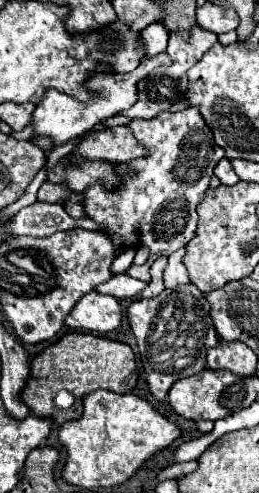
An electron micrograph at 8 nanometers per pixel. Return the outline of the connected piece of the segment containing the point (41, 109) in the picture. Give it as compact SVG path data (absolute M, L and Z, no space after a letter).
M157 54L153 58L143 58L143 62L127 74L97 74L95 78L91 78L89 82L85 82L87 92L91 94L89 100L75 100L73 96L67 96L63 92L57 90L47 90L47 94L43 96L43 100L37 104L33 118L31 118L31 126L33 126L33 136L31 142L37 142L37 138L47 136L53 144L53 148L67 144L69 140L85 134L87 130L91 130L97 122L115 116L119 112L125 112L133 102L135 102L135 94L137 94L137 82L141 78L145 78L151 70L159 68L159 66L169 66L171 60L167 54Z

